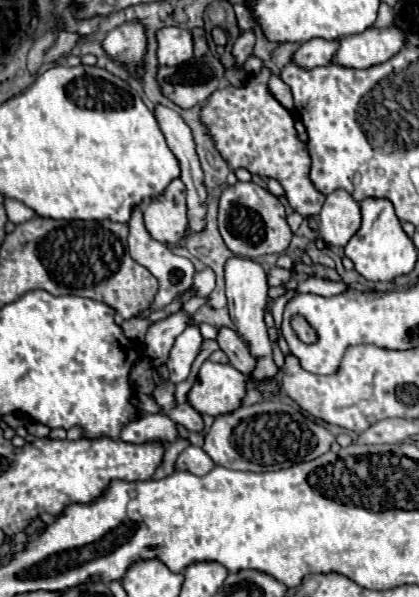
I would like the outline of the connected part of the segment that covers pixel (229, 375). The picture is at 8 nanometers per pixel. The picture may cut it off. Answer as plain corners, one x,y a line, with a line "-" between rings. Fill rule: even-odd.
205,361
199,369
197,381
187,393
187,403
199,413
223,415
241,405
241,399
247,391
245,375
239,373
233,365

